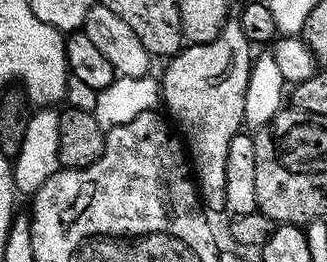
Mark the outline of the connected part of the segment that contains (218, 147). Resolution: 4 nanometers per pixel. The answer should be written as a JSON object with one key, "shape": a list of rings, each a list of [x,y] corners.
{"shape":[[[184,47],[166,62],[167,70],[161,76],[161,101],[164,106],[167,104],[166,112],[185,142],[204,210],[214,215],[227,210],[226,155],[229,155],[229,139],[245,125],[245,91],[251,75],[247,71],[235,73],[239,65],[231,53],[203,52],[207,51]]]}

